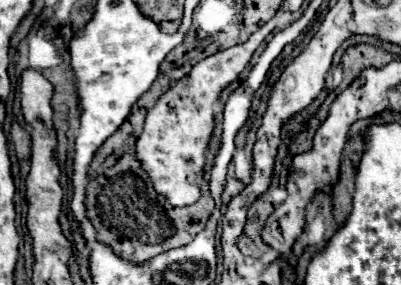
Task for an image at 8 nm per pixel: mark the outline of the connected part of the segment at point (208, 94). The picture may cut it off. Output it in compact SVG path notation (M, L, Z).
M270 22L264 24L258 32L254 32L244 44L226 48L214 56L204 58L202 62L198 62L192 72L188 76L184 76L174 88L170 88L158 102L156 106L148 112L146 116L146 124L142 130L140 140L136 142L136 158L142 162L144 170L150 174L154 188L166 196L166 200L172 206L190 206L200 198L200 186L202 186L202 178L204 178L204 166L206 166L206 152L210 146L210 138L214 132L214 110L212 106L218 102L222 90L226 86L230 86L240 74L242 70L250 64L250 58L254 54L254 50L264 42L264 38L272 32Z

